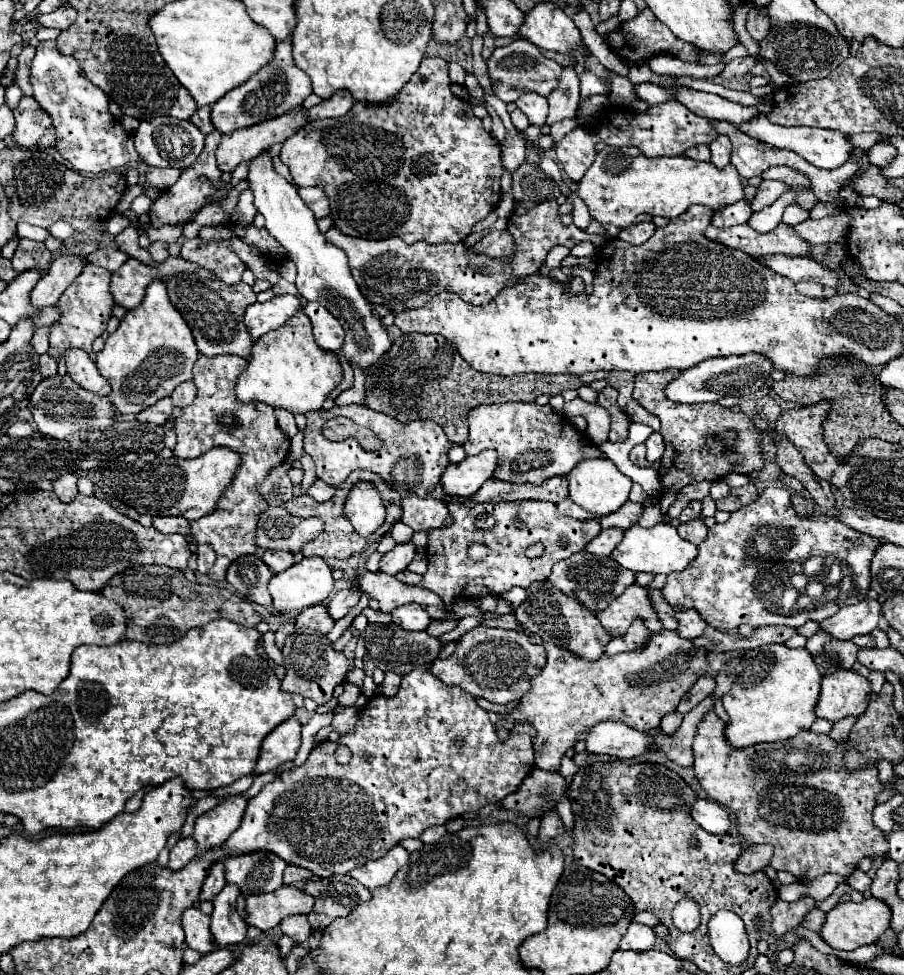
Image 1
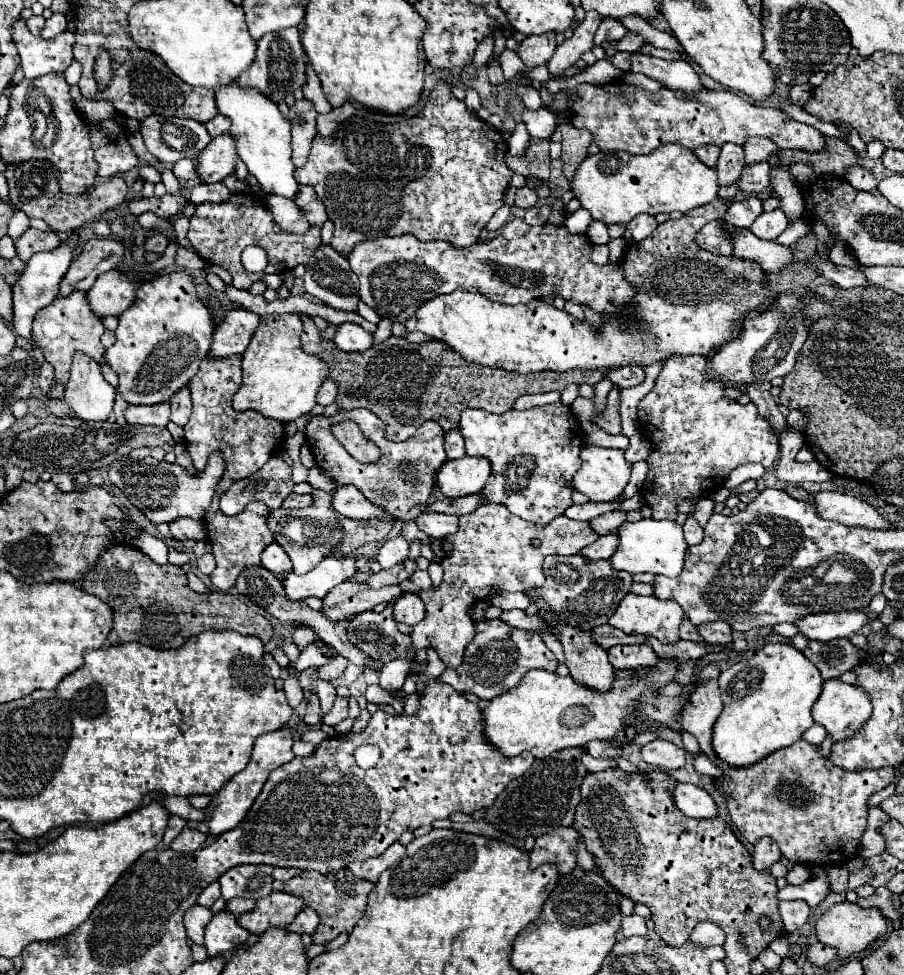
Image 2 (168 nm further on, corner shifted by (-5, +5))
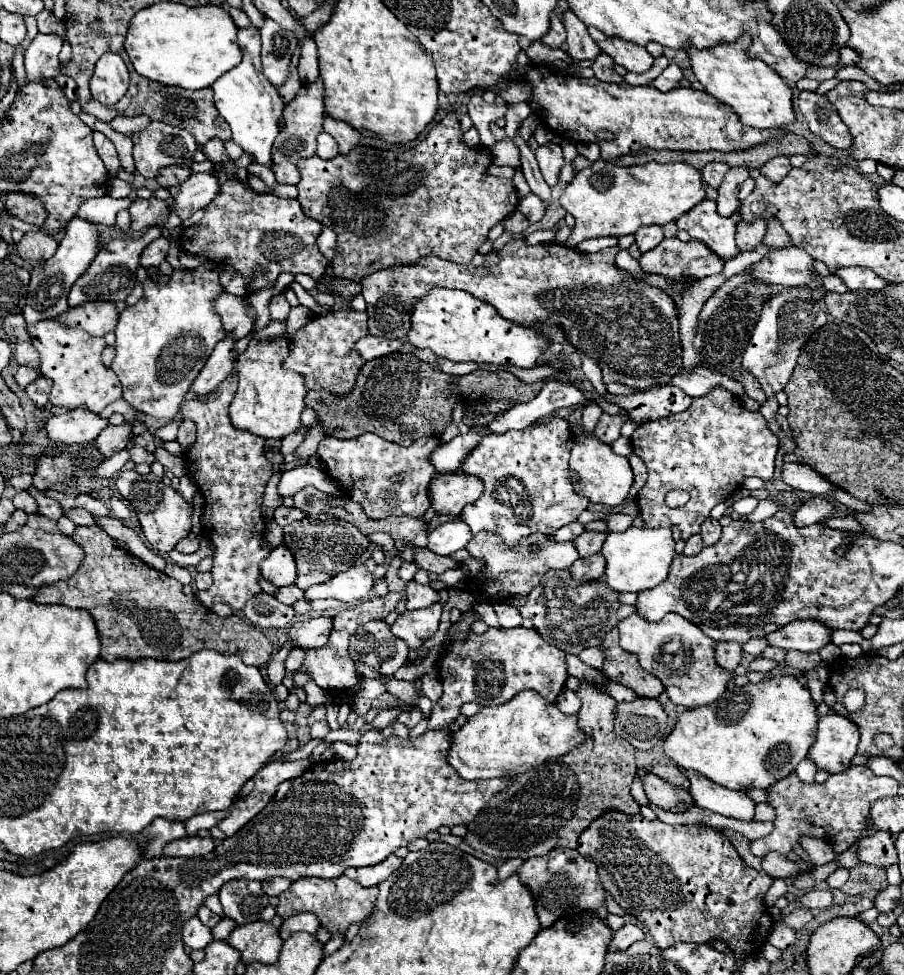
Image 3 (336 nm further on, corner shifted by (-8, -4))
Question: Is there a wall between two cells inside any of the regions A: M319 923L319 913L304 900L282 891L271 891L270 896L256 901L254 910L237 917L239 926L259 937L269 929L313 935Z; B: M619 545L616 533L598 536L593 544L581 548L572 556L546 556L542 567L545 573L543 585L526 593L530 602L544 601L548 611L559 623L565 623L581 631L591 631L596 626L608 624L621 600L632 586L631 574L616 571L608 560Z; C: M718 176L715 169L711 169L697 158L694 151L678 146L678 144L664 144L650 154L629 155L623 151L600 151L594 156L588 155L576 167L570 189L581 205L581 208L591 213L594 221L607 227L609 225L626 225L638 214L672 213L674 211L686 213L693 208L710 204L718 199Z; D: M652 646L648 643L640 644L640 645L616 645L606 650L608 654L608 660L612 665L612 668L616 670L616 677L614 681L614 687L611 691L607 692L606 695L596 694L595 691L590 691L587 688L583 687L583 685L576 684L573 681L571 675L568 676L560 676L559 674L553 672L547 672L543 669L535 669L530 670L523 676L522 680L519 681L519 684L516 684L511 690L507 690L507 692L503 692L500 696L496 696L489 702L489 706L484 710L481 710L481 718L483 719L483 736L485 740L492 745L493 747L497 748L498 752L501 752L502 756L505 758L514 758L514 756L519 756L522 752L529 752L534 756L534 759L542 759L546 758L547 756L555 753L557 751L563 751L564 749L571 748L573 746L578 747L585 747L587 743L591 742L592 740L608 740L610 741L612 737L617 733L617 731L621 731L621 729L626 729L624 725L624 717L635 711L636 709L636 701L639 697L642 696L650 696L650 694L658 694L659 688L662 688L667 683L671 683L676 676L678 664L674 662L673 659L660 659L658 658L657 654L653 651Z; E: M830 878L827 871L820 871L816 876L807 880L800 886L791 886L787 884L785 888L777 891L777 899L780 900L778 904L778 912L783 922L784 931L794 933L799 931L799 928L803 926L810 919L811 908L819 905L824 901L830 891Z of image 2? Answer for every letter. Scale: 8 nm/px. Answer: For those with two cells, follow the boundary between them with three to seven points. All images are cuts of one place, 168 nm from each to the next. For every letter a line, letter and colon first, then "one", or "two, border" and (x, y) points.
A: two, border (305, 906), (299, 910), (286, 928)
B: two, border (577, 553), (588, 559), (605, 559), (607, 561)
C: one
D: two, border (660, 659), (654, 667), (649, 669), (641, 667), (636, 670), (616, 671)
E: two, border (780, 901), (800, 899), (804, 900), (811, 907)

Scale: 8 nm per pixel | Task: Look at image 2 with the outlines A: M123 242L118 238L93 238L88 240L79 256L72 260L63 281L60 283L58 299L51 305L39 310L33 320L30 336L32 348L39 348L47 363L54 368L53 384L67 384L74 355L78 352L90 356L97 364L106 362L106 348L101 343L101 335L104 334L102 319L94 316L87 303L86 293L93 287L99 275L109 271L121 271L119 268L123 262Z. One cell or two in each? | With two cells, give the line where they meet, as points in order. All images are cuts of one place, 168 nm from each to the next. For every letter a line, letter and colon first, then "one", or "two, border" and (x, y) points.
A: two, border (85, 293), (83, 291), (72, 291), (66, 296), (58, 297)

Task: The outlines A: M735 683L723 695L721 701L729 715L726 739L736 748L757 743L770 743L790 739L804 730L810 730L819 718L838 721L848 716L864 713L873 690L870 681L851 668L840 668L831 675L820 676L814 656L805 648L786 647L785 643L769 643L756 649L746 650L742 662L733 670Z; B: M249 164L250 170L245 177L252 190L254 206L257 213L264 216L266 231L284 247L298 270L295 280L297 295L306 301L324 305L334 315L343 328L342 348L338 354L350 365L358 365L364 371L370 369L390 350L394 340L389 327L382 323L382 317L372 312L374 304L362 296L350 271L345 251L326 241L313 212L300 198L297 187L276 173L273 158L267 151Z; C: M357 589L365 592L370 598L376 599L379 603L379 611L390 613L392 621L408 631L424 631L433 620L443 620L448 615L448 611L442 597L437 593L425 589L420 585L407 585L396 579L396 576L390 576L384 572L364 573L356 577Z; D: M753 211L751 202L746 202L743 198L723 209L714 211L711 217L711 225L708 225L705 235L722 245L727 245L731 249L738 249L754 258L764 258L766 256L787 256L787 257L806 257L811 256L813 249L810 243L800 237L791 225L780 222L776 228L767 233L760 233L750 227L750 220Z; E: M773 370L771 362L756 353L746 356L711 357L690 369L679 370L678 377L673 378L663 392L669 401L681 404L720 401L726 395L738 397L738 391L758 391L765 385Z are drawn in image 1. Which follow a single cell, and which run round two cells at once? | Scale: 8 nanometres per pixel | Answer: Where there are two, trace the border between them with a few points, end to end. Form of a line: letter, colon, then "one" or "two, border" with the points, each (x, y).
A: two, border (821, 676), (819, 697), (814, 709), (814, 712), (819, 717)
B: one
C: two, border (390, 613), (396, 606), (413, 601), (419, 604), (433, 619)
D: two, border (747, 222), (724, 227), (711, 225)
E: one

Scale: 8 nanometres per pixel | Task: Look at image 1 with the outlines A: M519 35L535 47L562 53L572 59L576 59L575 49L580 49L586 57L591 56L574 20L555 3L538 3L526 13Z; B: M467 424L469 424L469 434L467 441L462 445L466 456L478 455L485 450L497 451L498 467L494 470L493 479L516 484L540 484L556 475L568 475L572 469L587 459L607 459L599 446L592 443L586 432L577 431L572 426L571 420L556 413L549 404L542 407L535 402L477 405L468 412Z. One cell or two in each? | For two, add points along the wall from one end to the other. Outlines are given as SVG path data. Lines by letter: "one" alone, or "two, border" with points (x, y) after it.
A: one
B: one

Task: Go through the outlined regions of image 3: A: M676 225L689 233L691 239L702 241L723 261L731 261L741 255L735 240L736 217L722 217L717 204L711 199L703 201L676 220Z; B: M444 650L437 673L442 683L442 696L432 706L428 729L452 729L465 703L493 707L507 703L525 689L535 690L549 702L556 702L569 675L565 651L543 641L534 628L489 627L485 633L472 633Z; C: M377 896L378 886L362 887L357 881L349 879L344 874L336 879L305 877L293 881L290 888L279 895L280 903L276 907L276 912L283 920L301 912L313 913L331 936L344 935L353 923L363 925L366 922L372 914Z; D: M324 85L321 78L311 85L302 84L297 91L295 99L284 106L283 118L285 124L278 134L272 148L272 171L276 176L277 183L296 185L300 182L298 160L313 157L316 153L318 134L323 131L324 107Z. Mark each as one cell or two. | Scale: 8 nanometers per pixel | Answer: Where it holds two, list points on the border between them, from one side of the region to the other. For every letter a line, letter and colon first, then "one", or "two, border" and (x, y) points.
A: one
B: one
C: one
D: one

